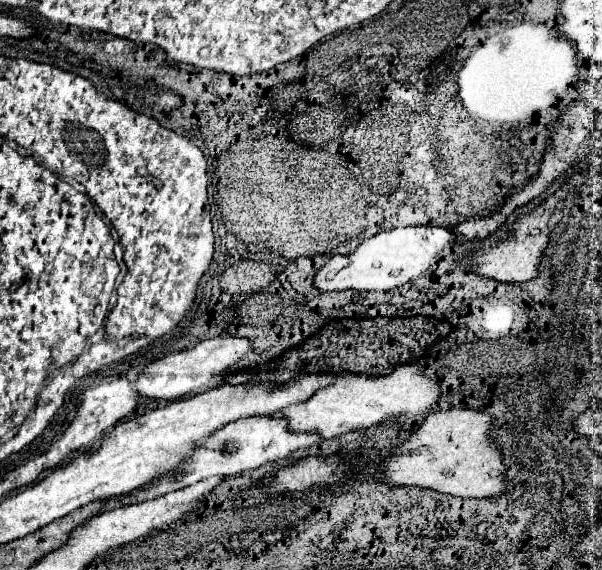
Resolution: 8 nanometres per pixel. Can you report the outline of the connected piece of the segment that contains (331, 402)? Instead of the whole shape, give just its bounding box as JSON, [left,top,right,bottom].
[268,366,440,440]

